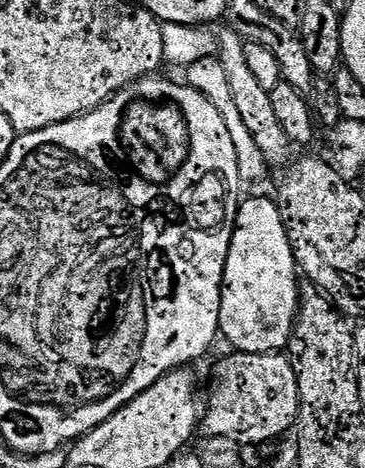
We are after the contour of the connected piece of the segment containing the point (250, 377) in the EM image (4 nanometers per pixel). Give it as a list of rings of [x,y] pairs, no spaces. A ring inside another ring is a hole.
[[[229,352],[213,370],[213,390],[203,410],[203,430],[213,438],[230,438],[238,444],[264,444],[288,435],[296,427],[301,401],[288,353]]]

